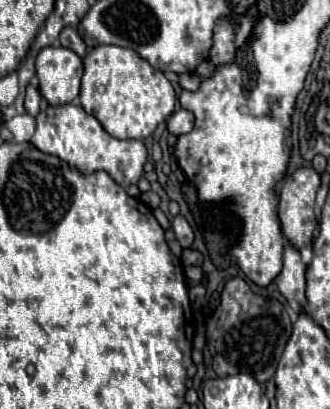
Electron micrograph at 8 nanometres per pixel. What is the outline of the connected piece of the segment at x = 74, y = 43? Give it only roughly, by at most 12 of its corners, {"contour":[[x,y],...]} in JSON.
{"contour":[[66,26],[60,34],[60,44],[84,56],[86,44],[78,30]]}

